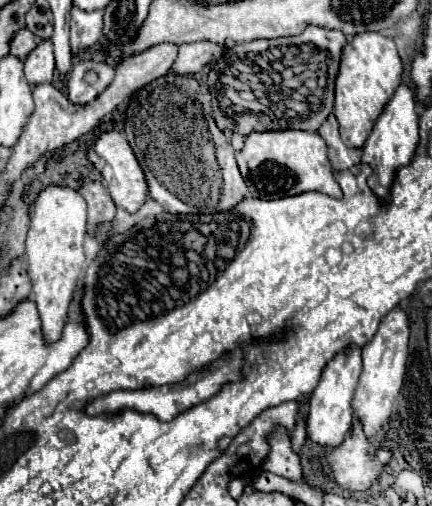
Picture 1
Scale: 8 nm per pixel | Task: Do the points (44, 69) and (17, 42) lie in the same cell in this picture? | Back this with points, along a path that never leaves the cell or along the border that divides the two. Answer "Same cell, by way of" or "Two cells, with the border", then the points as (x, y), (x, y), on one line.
Two cells, with the border (24, 62), (28, 55), (43, 40)

